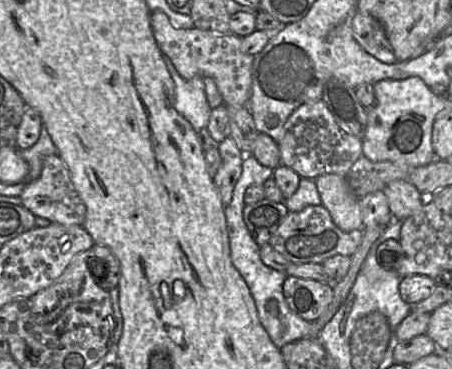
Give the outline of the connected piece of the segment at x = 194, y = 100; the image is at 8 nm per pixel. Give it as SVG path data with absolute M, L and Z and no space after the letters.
M164 56L164 62L175 86L175 110L196 132L206 128L212 109L204 91L203 77L183 79L168 57Z

